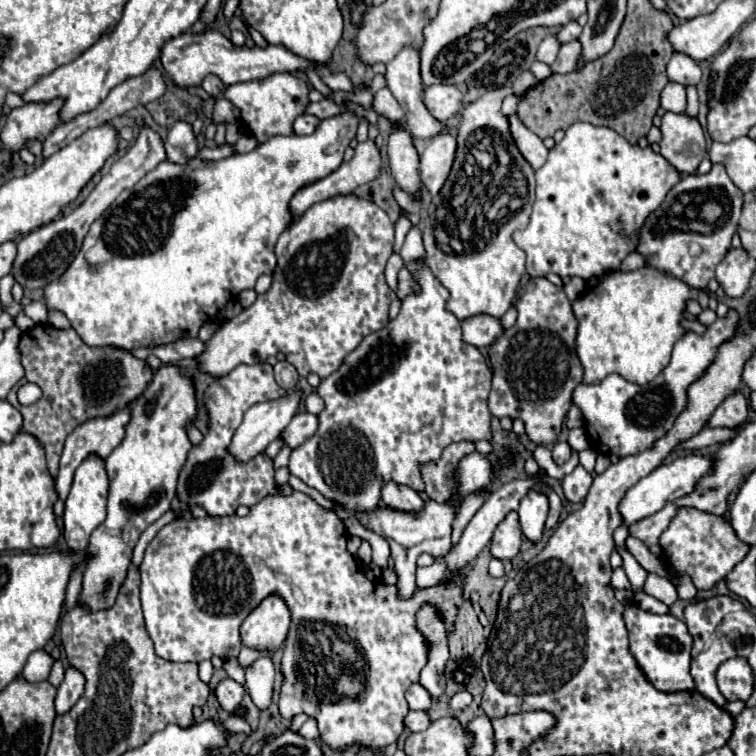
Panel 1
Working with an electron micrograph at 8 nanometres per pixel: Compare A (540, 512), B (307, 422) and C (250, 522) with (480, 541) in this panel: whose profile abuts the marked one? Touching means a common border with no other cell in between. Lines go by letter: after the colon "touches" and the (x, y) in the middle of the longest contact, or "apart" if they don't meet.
A: touches (527, 492)
B: apart
C: touches (453, 573)

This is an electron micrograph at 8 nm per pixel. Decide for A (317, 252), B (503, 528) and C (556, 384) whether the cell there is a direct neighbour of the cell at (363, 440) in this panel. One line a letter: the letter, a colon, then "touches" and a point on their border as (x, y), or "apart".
A: touches (353, 350)
B: apart
C: touches (490, 386)

